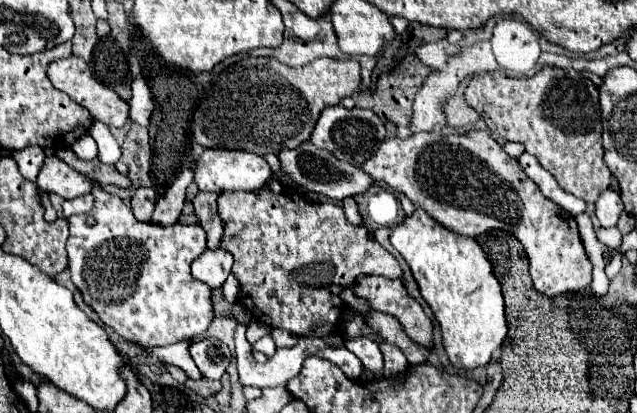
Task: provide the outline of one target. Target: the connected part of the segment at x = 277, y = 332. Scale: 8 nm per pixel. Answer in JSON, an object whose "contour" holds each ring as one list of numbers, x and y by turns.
{"contour":[[270,329,270,337,274,339,276,347,292,347,292,345,296,345,296,341,298,341,296,335,292,337,292,333,288,333,288,331,284,331,284,329]]}

